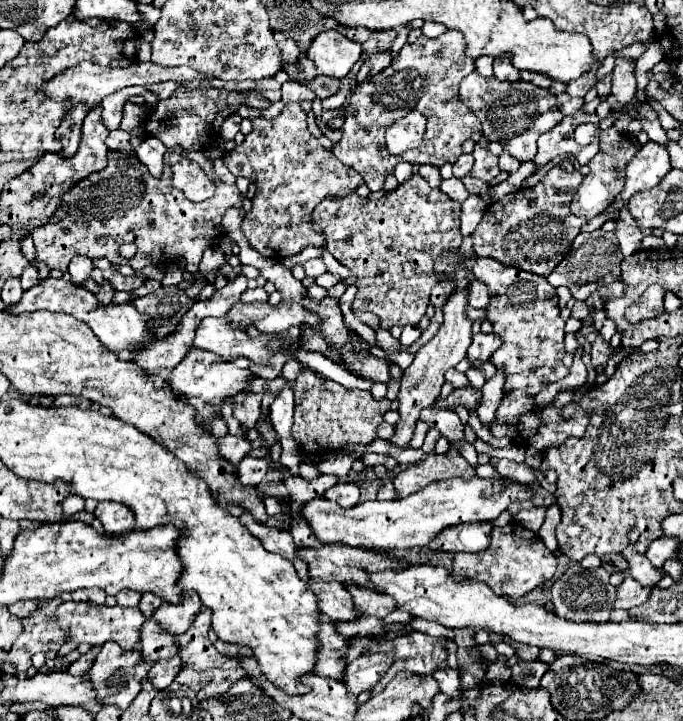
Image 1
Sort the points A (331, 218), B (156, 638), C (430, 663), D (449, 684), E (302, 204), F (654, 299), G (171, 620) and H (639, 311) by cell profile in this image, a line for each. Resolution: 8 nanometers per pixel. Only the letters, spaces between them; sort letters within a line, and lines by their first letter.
A
B
C
D
E
F H
G

